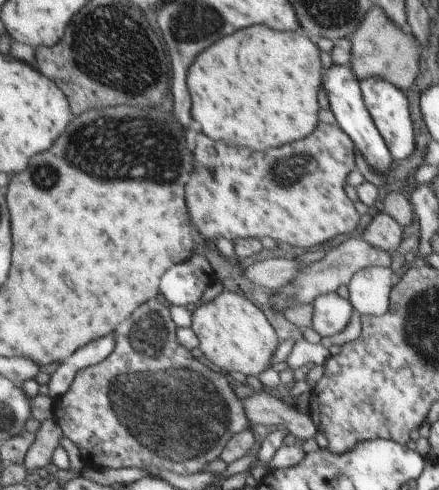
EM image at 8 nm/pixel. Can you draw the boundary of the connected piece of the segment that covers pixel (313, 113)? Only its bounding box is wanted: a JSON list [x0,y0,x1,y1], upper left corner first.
[188,25,324,151]

